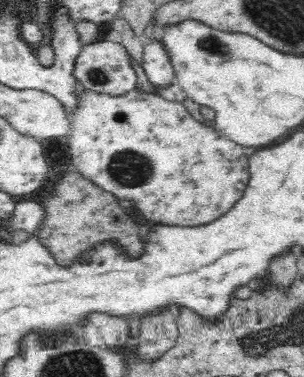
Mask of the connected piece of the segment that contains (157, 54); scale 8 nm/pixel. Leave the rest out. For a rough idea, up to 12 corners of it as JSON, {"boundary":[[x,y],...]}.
{"boundary":[[163,38],[144,47],[141,67],[157,87],[175,82]]}

